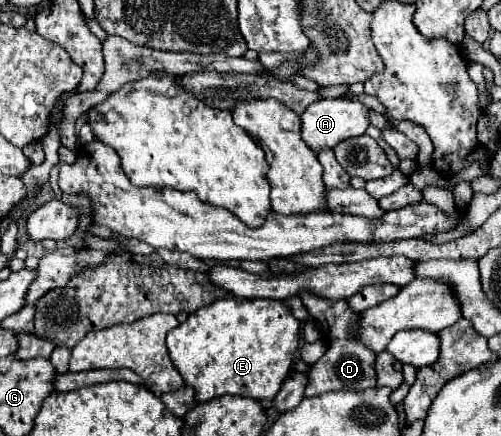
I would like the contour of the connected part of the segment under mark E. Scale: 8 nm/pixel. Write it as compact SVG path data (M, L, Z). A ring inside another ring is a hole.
M226 297L188 315L184 323L168 333L166 345L174 367L182 375L184 385L194 389L198 403L222 395L272 401L290 373L298 335L300 323L282 301L246 297L236 301Z

